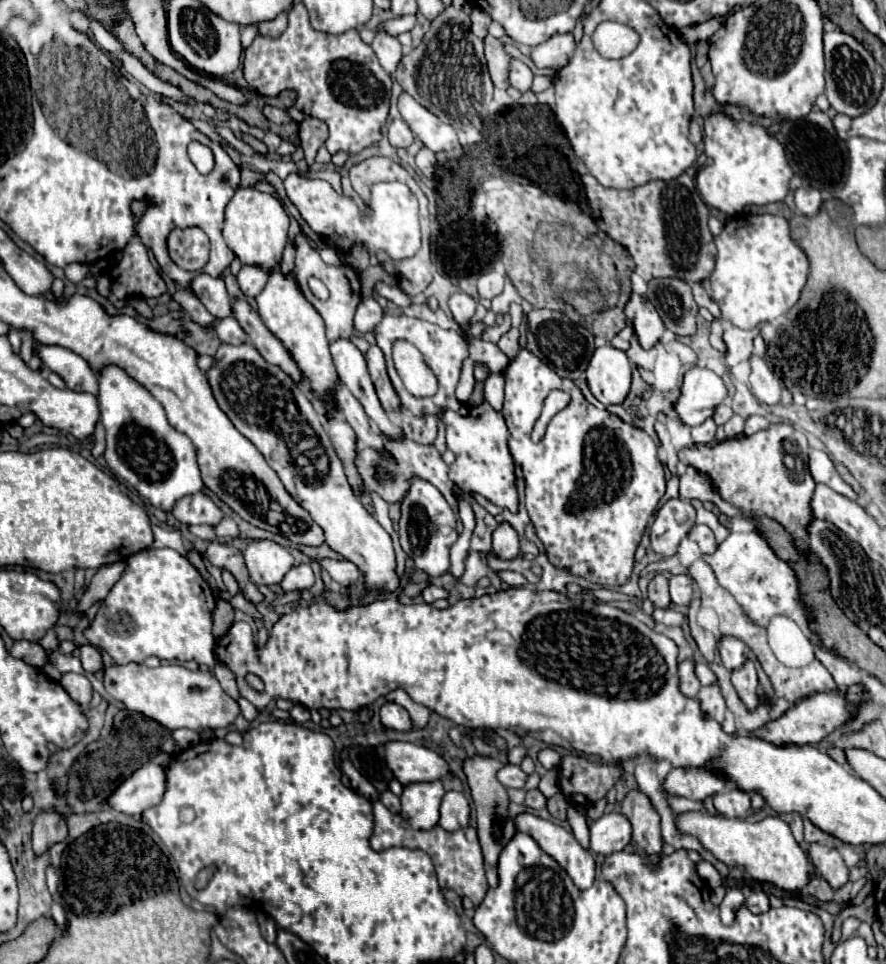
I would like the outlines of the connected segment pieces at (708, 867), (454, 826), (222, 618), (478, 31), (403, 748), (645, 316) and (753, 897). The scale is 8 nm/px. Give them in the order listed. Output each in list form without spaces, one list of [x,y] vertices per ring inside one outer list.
[[[699,861],[699,863],[695,865],[695,871],[697,871],[697,873],[699,873],[699,877],[701,877],[703,881],[707,881],[713,889],[715,889],[715,887],[719,887],[719,885],[723,883],[721,875],[717,873],[717,869],[715,869],[711,863],[707,863],[707,861]]]
[[[447,791],[441,803],[439,827],[445,831],[457,831],[469,823],[469,803],[463,793]]]
[[[217,601],[217,607],[213,611],[213,635],[219,637],[223,631],[227,631],[233,623],[233,607],[229,601]]]
[[[475,7],[473,13],[471,13],[471,31],[483,39],[487,35],[489,23],[491,23],[489,13],[483,11],[483,9],[479,9],[479,7]]]
[[[389,741],[383,745],[383,749],[387,767],[393,771],[395,779],[401,785],[443,779],[449,771],[443,757],[423,745],[407,741]]]
[[[631,295],[629,303],[625,305],[625,315],[633,321],[635,335],[643,349],[651,349],[659,343],[659,339],[665,333],[665,325],[651,301],[639,295]]]
[[[753,891],[753,893],[747,897],[745,905],[747,905],[747,909],[749,909],[751,913],[759,915],[759,913],[769,911],[769,897],[767,897],[763,891]]]

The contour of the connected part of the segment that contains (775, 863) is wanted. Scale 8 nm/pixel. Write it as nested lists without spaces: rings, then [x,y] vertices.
[[[681,813],[677,827],[683,833],[695,835],[705,849],[709,849],[727,867],[749,873],[759,883],[771,883],[783,891],[799,893],[815,877],[815,869],[809,863],[809,855],[795,841],[789,825],[779,817],[765,817],[757,823],[745,819],[729,819],[723,815],[709,813]]]

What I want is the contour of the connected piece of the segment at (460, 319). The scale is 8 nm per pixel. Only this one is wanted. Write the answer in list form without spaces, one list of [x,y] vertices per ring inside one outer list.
[[[453,295],[449,299],[449,307],[451,307],[451,313],[455,317],[455,321],[459,325],[467,325],[477,309],[477,299],[469,297],[469,295]]]

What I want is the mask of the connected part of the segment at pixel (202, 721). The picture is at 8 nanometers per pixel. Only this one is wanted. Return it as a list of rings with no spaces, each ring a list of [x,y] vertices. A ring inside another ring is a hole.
[[[127,663],[103,669],[105,679],[103,685],[107,693],[125,703],[127,709],[137,711],[167,729],[227,729],[233,725],[239,715],[239,705],[233,697],[229,697],[213,671],[189,671],[181,665],[159,665],[155,669],[145,667],[143,663]]]

